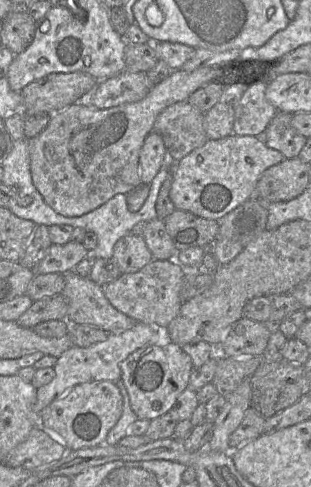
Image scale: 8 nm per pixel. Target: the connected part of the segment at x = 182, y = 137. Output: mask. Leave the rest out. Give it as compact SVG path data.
M187 100L166 107L156 118L154 130L161 135L168 155L179 162L207 140L204 113Z

